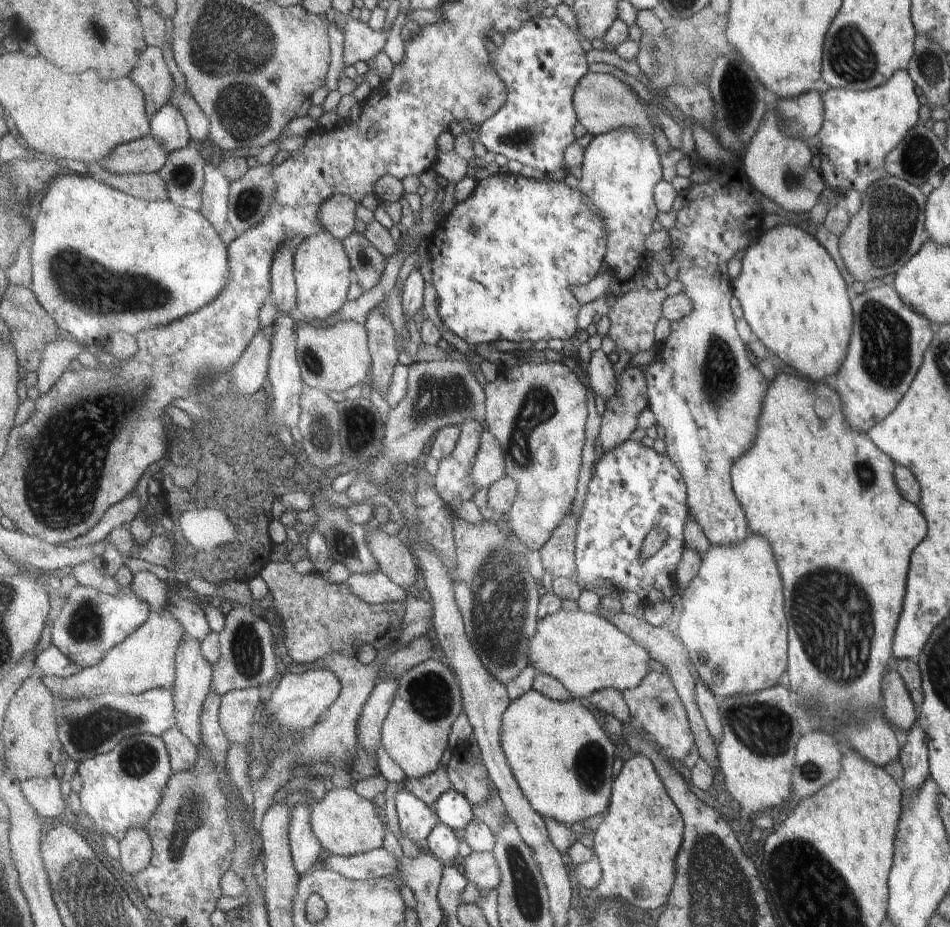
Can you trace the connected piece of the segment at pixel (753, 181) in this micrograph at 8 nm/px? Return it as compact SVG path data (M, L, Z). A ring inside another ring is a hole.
M768 105L759 125L746 149L741 154L746 181L762 197L770 199L785 212L807 215L818 201L824 180L811 167L811 152L804 140L789 138L779 128L781 118Z

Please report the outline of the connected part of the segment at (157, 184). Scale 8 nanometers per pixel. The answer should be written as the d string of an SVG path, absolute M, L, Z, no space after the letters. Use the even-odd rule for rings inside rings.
M91 163L88 165L88 173L95 177L99 182L107 184L121 192L135 196L138 199L149 201L169 201L169 190L167 190L167 182L161 178L159 173L145 174L109 174L107 170L103 170L99 163Z

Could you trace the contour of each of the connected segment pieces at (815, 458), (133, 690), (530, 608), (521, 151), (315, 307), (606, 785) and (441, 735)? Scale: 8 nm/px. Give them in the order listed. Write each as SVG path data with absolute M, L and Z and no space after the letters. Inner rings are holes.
M791 370L789 372L778 372L774 378L768 382L767 392L761 400L761 414L759 414L759 424L757 424L757 434L755 434L755 444L739 458L735 460L734 466L730 468L730 484L733 486L734 495L739 504L742 505L743 516L746 516L749 533L763 536L769 542L769 548L775 556L775 564L779 568L779 578L781 579L783 594L783 610L787 618L787 652L786 652L786 672L789 682L788 691L798 710L805 714L809 722L814 725L813 730L821 730L829 734L836 742L844 741L847 750L855 752L861 760L867 760L873 766L883 766L889 764L891 760L898 760L901 746L901 738L895 730L890 727L882 716L883 702L881 700L881 676L889 670L891 654L891 643L895 634L895 627L905 594L905 583L907 580L907 569L909 566L909 555L911 550L923 540L926 533L926 522L921 512L911 502L907 502L893 482L894 462L887 454L883 454L873 442L867 438L866 432L857 432L847 426L845 418L841 416L841 400L835 389L829 388L822 382L811 382L802 379ZM825 398L829 416L819 418L815 414L815 400ZM839 610L847 610L839 618ZM865 636L877 636L877 640L869 640ZM841 716L851 716L853 720L841 722Z
M152 612L150 619L133 632L123 644L111 649L97 666L81 669L70 677L42 676L43 682L55 696L77 700L81 696L101 694L143 694L153 689L172 688L176 681L176 652L186 634L185 628L169 612L163 616Z
M508 514L494 515L483 520L481 524L471 524L465 519L454 519L454 533L457 541L458 568L455 575L455 598L457 606L464 616L466 632L471 640L477 656L485 664L487 670L497 678L501 684L509 684L515 680L527 666L529 666L529 644L537 634L539 605L541 594L537 580L531 576L525 555L530 550L517 544L519 536L511 528L511 518ZM505 516L505 521L499 522Z
M537 16L533 20L527 20L521 30L509 32L503 37L504 43L493 55L493 68L507 86L507 104L491 120L480 126L477 132L480 142L489 152L503 154L509 162L519 161L525 166L540 170L544 175L565 169L567 148L575 143L577 135L574 128L579 123L574 104L575 89L589 74L586 51L581 48L576 34L557 16Z
M322 229L319 230L319 234L303 238L294 254L294 266L297 271L298 315L330 322L345 306L349 284L354 280L350 256L347 256L342 240Z
M534 688L515 699L505 711L501 732L503 750L519 788L543 818L551 817L566 826L575 822L584 822L587 825L587 818L609 812L619 763L615 756L615 744L605 734L606 729L599 720L577 698L559 702Z
M439 658L422 662L410 668L400 680L399 688L390 714L386 718L382 730L382 748L388 757L399 766L405 776L414 779L425 778L433 774L441 765L445 748L449 748L449 734L455 720L464 712L462 689L452 668L447 668Z

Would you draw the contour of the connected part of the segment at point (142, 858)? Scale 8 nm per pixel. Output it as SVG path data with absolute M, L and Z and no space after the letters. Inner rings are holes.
M130 828L119 846L119 861L129 876L145 870L151 864L154 848L145 828Z

